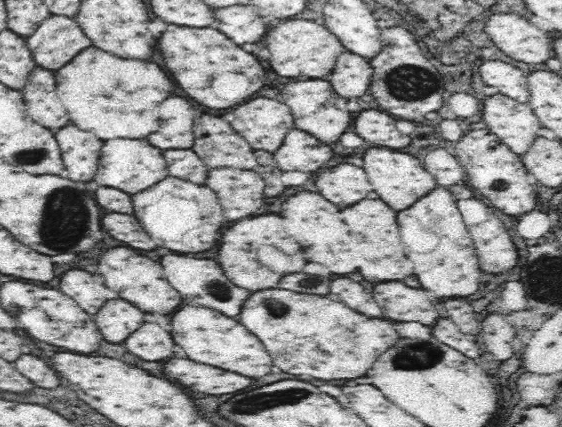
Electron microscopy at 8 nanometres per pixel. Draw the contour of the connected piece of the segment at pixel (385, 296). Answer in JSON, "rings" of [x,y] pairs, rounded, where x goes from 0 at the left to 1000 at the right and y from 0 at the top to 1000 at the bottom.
{"rings":[[[692,658],[674,663],[664,677],[667,705],[678,714],[685,747],[696,752],[746,752],[753,761],[770,766],[788,728],[781,728],[767,700],[763,686],[753,677],[731,677],[714,658]]]}

